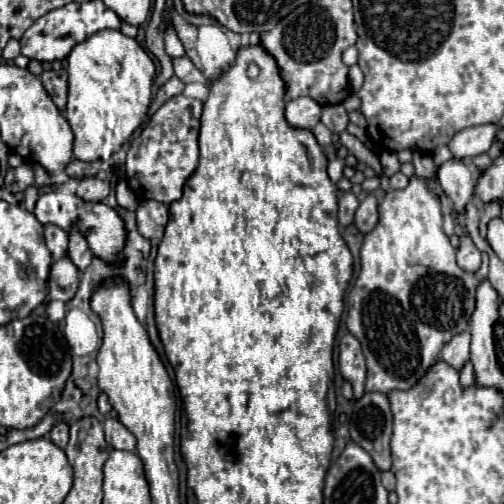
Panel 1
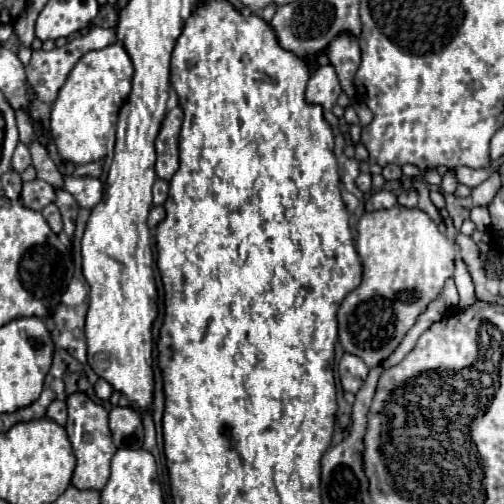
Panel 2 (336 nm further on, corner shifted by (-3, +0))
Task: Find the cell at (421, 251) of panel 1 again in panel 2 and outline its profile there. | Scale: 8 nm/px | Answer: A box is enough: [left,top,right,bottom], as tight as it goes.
[337,205,455,367]

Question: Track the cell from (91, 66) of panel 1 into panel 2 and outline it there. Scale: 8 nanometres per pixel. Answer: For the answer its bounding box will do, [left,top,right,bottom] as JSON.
[51,41,133,165]

